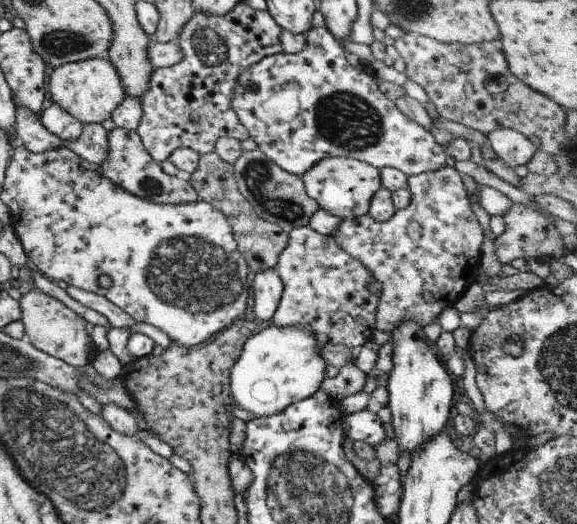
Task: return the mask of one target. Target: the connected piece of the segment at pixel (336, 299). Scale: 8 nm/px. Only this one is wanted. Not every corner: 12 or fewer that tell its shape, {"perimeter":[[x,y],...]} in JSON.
{"perimeter":[[289,232],[277,327],[373,339],[383,289],[331,235]]}

